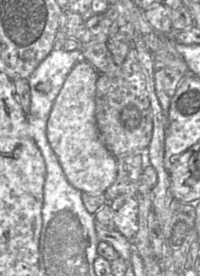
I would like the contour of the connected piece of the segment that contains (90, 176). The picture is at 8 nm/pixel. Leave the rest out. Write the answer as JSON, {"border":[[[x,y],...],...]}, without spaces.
{"border":[[[86,60],[74,65],[51,108],[46,134],[69,183],[81,192],[104,193],[117,176],[117,158],[104,145],[96,123],[98,72]]]}

